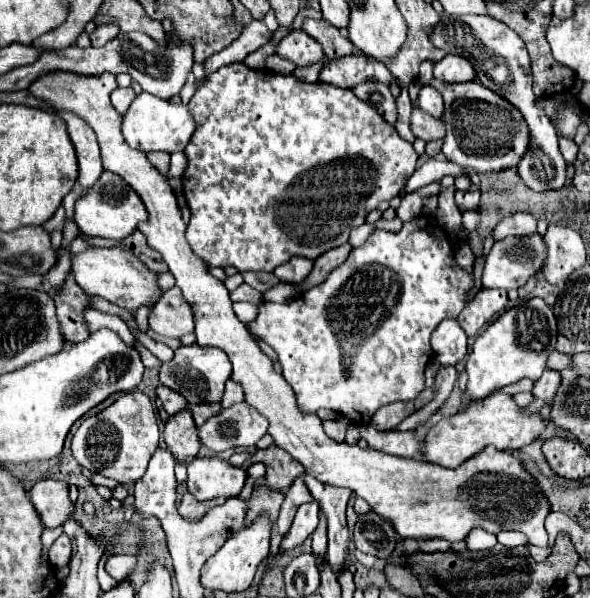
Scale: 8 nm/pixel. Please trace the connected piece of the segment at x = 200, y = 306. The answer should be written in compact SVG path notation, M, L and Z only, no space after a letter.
M48 71L40 75L28 91L40 101L44 99L50 107L70 111L84 119L98 137L104 169L120 175L134 191L138 191L150 215L146 223L138 225L138 231L142 231L148 245L162 255L170 273L176 277L176 285L182 289L186 301L190 301L196 315L196 343L200 347L220 347L228 355L234 367L232 379L244 387L246 403L270 421L268 433L274 437L274 443L298 459L306 467L306 473L314 475L318 481L350 487L358 497L370 503L374 513L388 519L402 539L446 539L454 543L464 541L472 529L480 527L494 535L500 531L520 531L526 533L532 545L546 547L544 519L550 505L534 479L522 469L522 463L510 453L486 447L480 455L474 455L474 459L468 459L460 467L446 469L422 459L404 459L372 447L338 443L324 433L318 415L302 415L298 411L292 387L272 369L272 361L260 351L246 325L234 315L224 283L212 277L206 271L206 263L190 251L184 237L186 223L182 221L176 195L166 177L148 163L144 151L132 149L124 141L120 131L122 115L110 103L110 91L116 87L114 73L86 77L70 71Z

